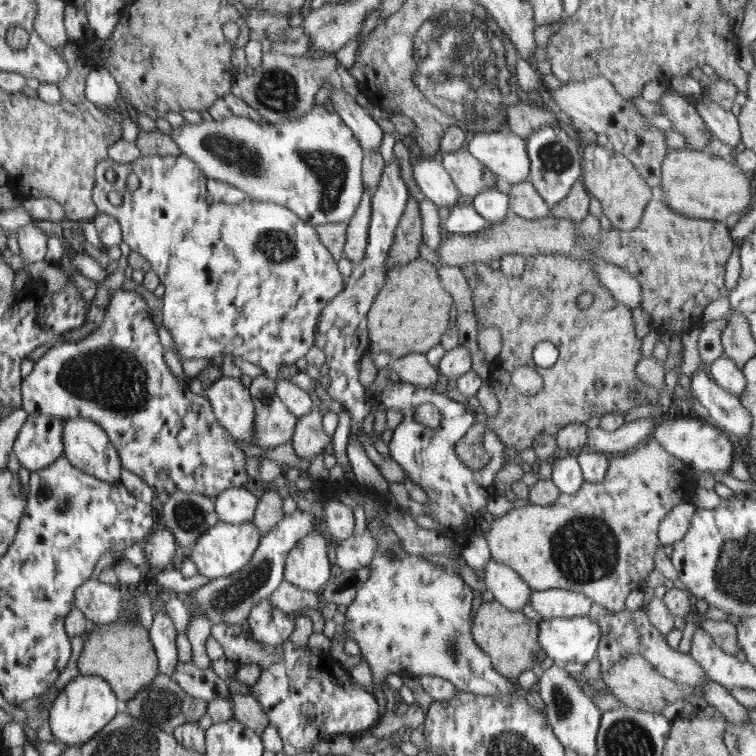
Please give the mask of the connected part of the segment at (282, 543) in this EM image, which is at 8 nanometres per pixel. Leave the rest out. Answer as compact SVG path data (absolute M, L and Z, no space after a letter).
M297 509L292 515L285 515L266 536L261 538L257 552L244 569L234 575L211 579L207 584L188 594L189 598L193 598L199 604L199 610L212 625L219 622L242 625L251 615L250 611L255 604L270 598L283 581L287 554L298 540L312 532L314 522L314 517L310 515L312 513Z

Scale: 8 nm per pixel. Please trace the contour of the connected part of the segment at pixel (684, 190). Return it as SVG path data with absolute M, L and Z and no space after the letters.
M688 148L673 149L661 164L662 199L676 214L686 217L724 223L729 216L748 212L752 205L750 175L730 160L710 151Z

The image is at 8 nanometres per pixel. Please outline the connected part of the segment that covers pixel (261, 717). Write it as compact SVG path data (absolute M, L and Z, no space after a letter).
M234 693L229 700L233 705L233 718L236 722L244 724L249 730L262 734L264 729L270 725L266 712L250 694L240 695Z

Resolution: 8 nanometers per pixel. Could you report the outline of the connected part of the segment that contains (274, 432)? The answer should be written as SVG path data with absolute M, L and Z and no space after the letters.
M259 375L250 384L256 403L253 444L260 448L276 448L293 440L297 416L278 398L276 383L277 379Z

